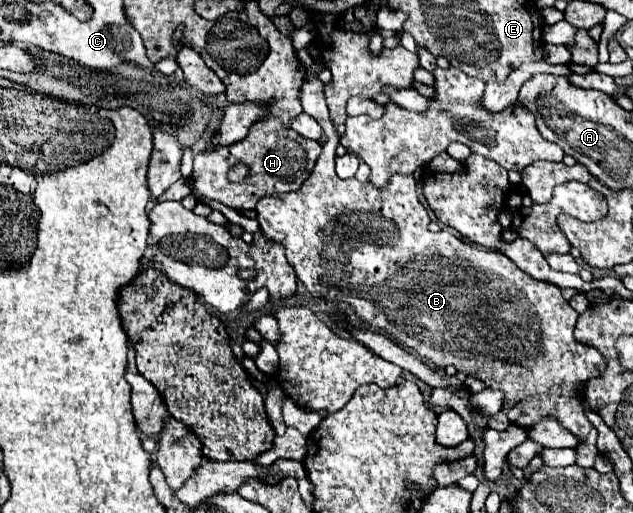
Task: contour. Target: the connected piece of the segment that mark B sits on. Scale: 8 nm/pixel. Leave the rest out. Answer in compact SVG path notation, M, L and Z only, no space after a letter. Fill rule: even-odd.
M308 75L306 77L306 85L302 85L302 107L304 107L304 113L312 115L314 119L320 121L322 129L324 129L324 135L326 135L326 141L322 145L322 153L314 165L314 171L310 173L310 177L302 183L302 187L296 191L296 193L284 193L284 195L276 195L276 197L264 197L262 201L258 201L256 205L256 221L260 223L262 227L262 235L266 241L272 241L272 243L278 243L284 247L284 253L286 253L286 259L288 263L294 267L296 271L296 277L306 285L306 289L318 297L318 299L324 299L324 301L330 301L330 303L336 303L336 307L340 309L342 303L348 305L356 315L358 319L388 335L390 339L394 339L398 345L410 349L414 355L418 355L420 359L424 359L426 363L430 363L434 369L444 369L448 365L454 365L460 373L468 375L468 377L474 377L474 379L480 379L488 389L498 389L504 393L504 399L502 399L502 413L508 415L510 423L512 425L518 425L522 429L532 429L538 421L542 421L544 417L556 417L558 423L562 427L566 427L572 435L576 435L580 439L578 447L574 447L576 451L576 465L578 467L594 467L594 461L598 457L598 449L596 449L596 429L594 425L588 421L586 413L584 413L584 405L582 405L582 387L602 375L606 371L606 357L590 347L590 345L584 345L580 341L576 341L574 337L574 327L576 327L576 319L578 319L578 313L568 305L568 301L564 301L562 293L560 293L560 287L548 283L548 281L538 281L534 277L530 277L528 273L524 273L522 269L516 267L514 261L510 261L502 251L496 251L496 249L480 249L478 245L470 245L462 239L458 239L456 235L452 235L450 231L438 231L438 233L432 233L428 231L428 223L430 223L430 217L426 213L426 209L420 205L418 197L416 197L416 181L412 175L408 177L392 177L390 179L390 187L388 189L374 189L370 183L358 183L354 177L352 179L346 179L342 181L336 171L334 171L334 159L336 159L336 147L338 147L338 135L334 133L334 127L330 125L330 117L328 117L328 105L324 101L324 85L320 83L318 77L312 77Z

